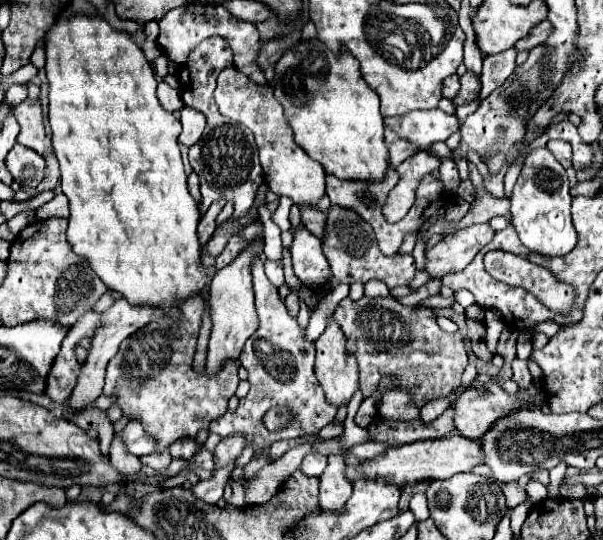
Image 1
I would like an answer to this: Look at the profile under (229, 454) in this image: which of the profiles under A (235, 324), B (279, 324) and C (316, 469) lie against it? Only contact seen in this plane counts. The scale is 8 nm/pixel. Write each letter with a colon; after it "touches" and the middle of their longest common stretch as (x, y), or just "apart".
A: apart
B: touches (237, 434)
C: apart

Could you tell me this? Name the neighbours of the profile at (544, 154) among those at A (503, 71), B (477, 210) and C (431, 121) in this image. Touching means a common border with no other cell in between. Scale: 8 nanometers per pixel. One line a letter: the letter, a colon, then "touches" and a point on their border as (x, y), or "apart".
A: apart
B: touches (510, 210)
C: apart

